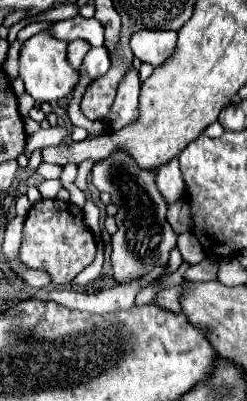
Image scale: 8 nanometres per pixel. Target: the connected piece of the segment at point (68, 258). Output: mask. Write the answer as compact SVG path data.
M40 200L36 202L24 222L22 244L18 260L30 270L42 270L50 274L52 284L72 282L86 266L96 258L96 240L90 228L84 224L84 214L72 202Z

